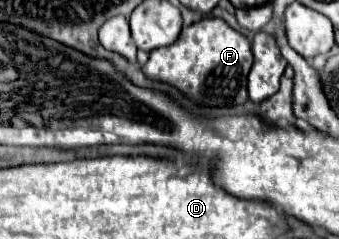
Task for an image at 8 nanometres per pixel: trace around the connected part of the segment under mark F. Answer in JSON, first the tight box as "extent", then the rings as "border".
{"extent":[141,17,253,107],"border":[[[205,17],[183,27],[177,43],[159,47],[149,53],[149,61],[141,67],[153,79],[179,89],[187,99],[203,107],[233,107],[247,101],[247,75],[253,65],[251,43],[247,37],[231,29],[223,19]]]}

